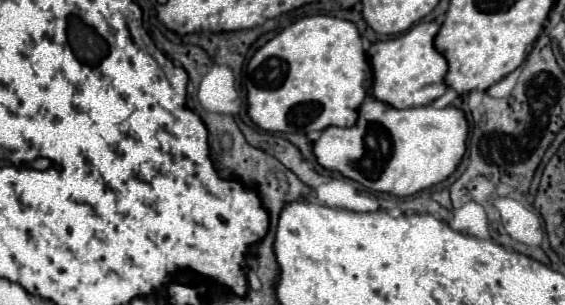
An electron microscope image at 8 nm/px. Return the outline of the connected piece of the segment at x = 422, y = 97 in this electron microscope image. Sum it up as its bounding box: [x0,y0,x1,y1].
[367,21,449,109]

